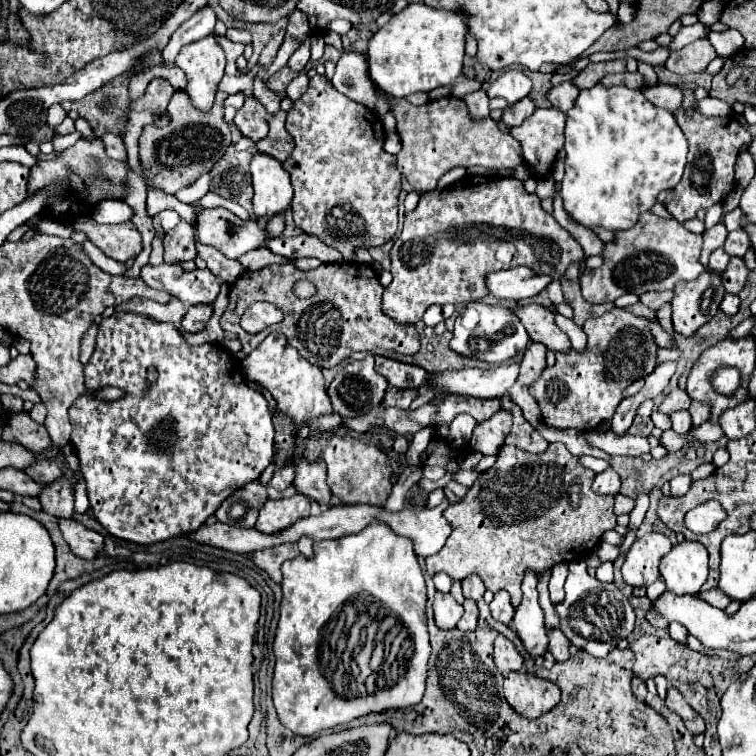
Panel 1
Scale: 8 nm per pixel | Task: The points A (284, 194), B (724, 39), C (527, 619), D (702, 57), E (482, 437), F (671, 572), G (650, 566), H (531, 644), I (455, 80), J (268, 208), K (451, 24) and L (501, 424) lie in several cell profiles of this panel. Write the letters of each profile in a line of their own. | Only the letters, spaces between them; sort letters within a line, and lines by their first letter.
A J
B
C H
D
E L
F
G
I K

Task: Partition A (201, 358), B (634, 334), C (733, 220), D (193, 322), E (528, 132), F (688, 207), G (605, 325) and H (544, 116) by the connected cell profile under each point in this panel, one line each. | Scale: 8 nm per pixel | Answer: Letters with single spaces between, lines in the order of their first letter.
A
B G
C
D
E H
F

